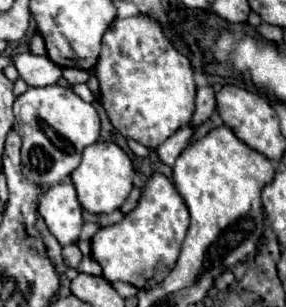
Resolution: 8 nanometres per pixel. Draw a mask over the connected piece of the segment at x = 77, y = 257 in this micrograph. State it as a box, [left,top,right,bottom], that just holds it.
[63,244,83,268]

